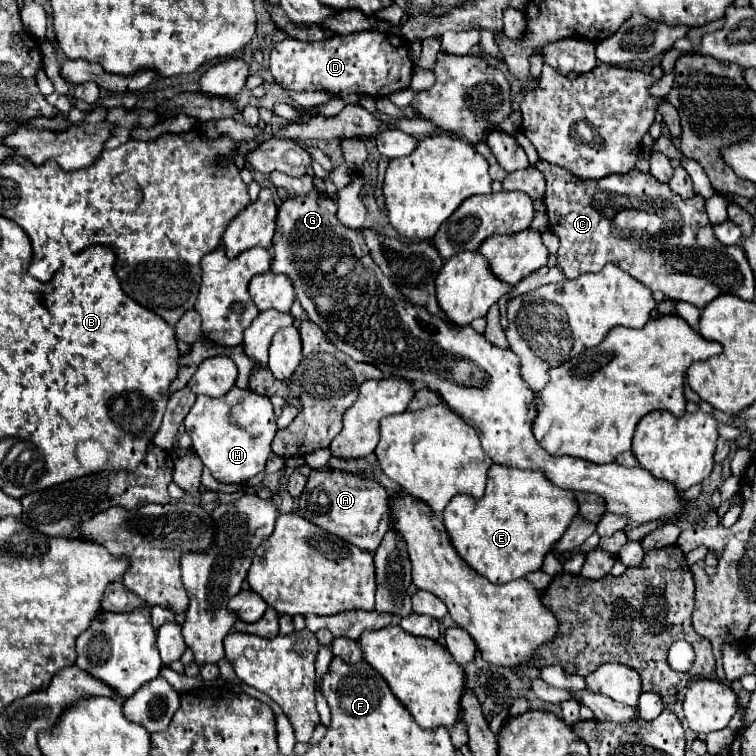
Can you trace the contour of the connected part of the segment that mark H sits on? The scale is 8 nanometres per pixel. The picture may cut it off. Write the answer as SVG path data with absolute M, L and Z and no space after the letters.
M238 387L216 399L198 395L194 407L184 419L184 425L186 431L190 431L194 451L220 483L244 483L264 471L272 453L270 443L278 429L270 399Z

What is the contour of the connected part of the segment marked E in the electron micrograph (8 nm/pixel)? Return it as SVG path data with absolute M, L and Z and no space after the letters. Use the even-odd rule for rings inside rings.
M492 465L482 499L452 497L442 511L442 521L454 549L476 573L492 583L508 583L542 567L544 555L564 535L576 513L578 505L572 493L558 489L540 471Z

